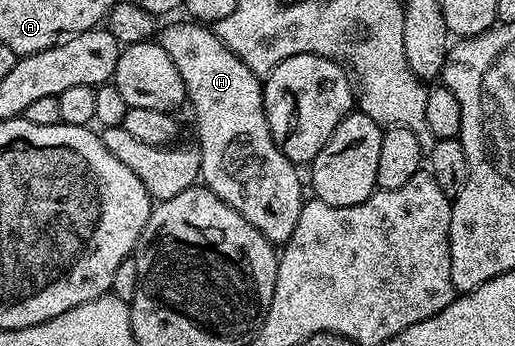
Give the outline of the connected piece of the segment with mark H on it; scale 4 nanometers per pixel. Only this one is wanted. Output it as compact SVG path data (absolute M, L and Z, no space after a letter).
M188 22L189 24L169 24L160 29L159 43L163 50L167 50L167 58L171 58L171 62L175 62L175 70L179 70L179 74L185 83L185 95L187 97L188 107L193 107L193 120L197 123L197 140L199 151L201 153L201 175L204 187L210 188L219 198L223 198L223 202L227 202L227 206L231 206L235 210L239 210L239 214L243 214L243 218L247 218L249 222L257 230L267 237L274 246L284 246L291 238L291 234L295 230L295 222L299 222L299 214L303 203L303 195L301 196L301 176L298 165L292 164L288 158L281 152L281 145L273 141L273 135L269 129L269 119L265 113L265 94L263 91L262 77L256 76L254 72L238 58L232 50L228 48L217 37L216 31L212 27L206 26L200 22Z

